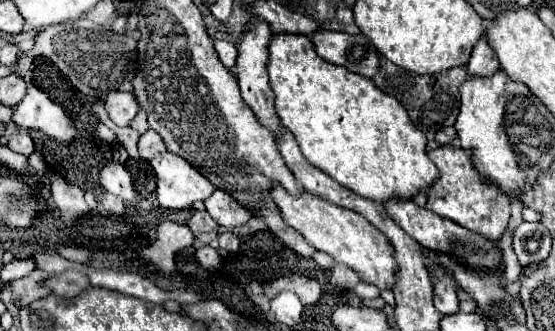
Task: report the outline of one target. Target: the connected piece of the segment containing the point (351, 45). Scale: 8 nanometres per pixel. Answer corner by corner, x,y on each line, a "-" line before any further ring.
317,30
311,36
315,52
329,64
343,66
353,74
371,78
379,72
379,58
373,44
363,36
351,36
345,32

